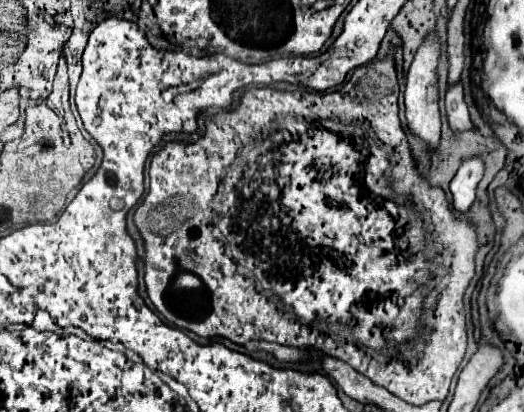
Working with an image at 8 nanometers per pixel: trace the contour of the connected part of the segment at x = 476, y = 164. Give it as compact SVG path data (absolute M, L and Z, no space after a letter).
M470 158L462 162L458 168L456 176L450 182L450 192L452 192L452 204L458 214L466 214L474 200L476 200L476 186L482 180L484 174L484 164L480 158Z

